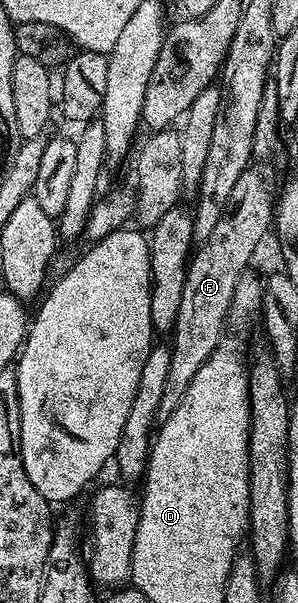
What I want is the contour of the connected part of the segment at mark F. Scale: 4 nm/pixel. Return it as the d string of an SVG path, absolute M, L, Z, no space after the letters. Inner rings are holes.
M249 166L237 178L233 185L233 190L229 193L229 202L225 202L225 211L221 214L221 219L217 221L217 226L213 229L213 234L205 238L194 249L193 255L187 266L185 274L185 290L181 294L181 307L177 309L177 322L169 336L171 349L171 362L169 364L169 374L165 378L165 394L161 394L161 406L157 416L160 421L169 418L173 410L185 398L185 390L189 390L189 382L193 382L193 377L205 362L224 343L223 327L231 316L231 304L235 300L237 282L248 271L247 263L255 256L255 251L259 248L259 243L263 240L263 235L270 233L273 228L273 188L267 181L267 176L263 172L258 172L255 166Z

